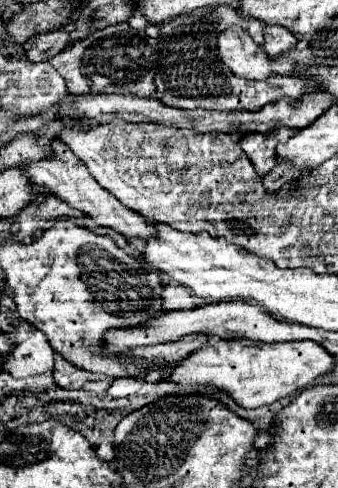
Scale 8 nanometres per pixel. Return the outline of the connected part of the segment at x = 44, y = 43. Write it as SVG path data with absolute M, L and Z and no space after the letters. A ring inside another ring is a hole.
M56 29L54 33L42 33L42 37L36 37L32 47L26 51L30 61L40 61L40 55L52 57L58 51L62 51L66 45L70 45L70 33L64 29Z

